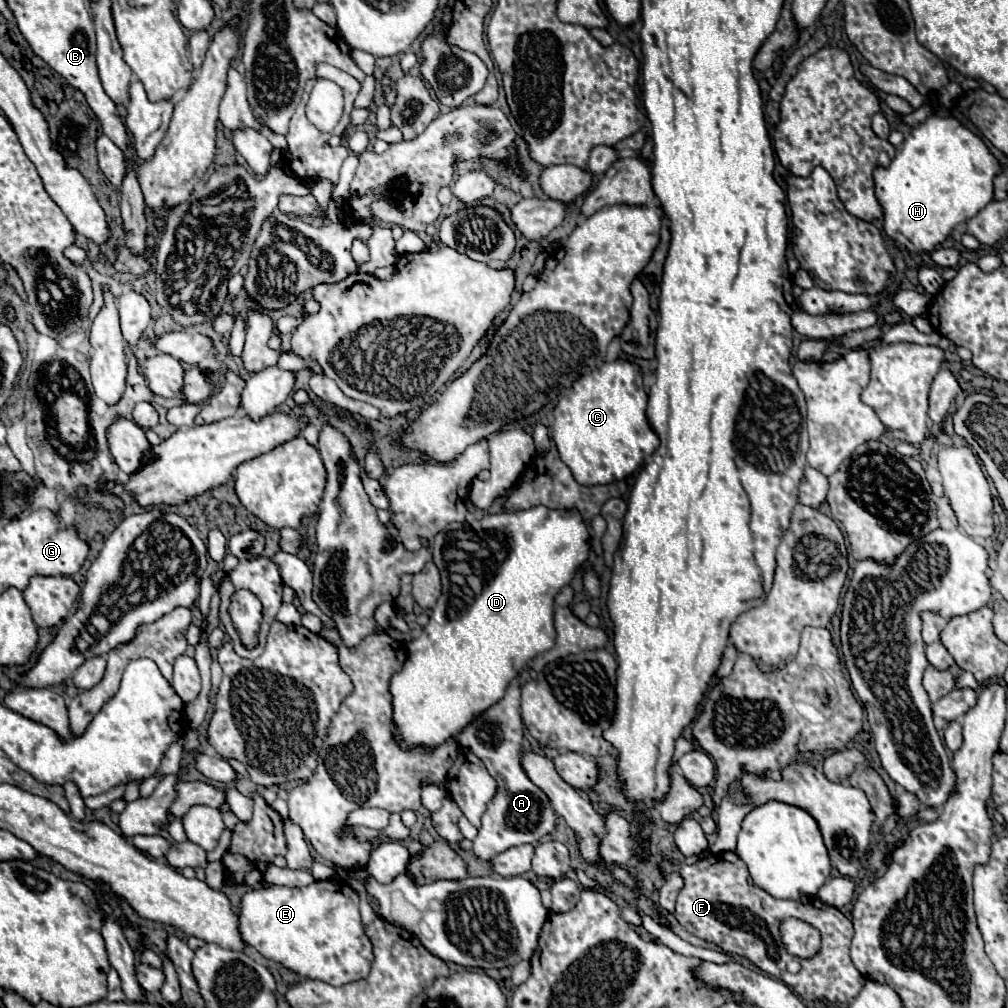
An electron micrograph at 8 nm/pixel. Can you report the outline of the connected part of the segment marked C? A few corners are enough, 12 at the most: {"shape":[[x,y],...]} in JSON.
{"shape":[[640,366],[584,374],[552,440],[578,484],[624,480],[654,454]]}

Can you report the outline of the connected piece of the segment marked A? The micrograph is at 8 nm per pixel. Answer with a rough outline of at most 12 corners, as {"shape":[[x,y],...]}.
{"shape":[[520,686],[458,736],[496,780],[474,854],[556,830],[550,798],[522,772]]}

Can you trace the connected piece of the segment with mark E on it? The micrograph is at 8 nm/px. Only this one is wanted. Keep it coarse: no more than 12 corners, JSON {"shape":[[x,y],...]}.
{"shape":[[336,880],[260,886],[242,940],[330,986],[362,980],[372,944]]}

